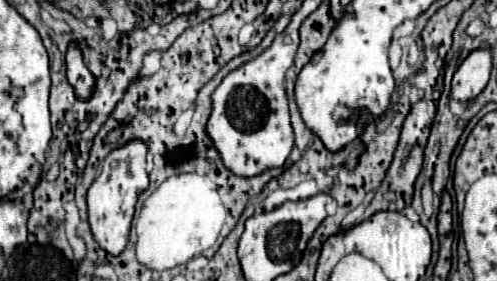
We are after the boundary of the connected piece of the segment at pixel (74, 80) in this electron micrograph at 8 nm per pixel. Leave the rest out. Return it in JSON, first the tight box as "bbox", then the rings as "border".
{"bbox":[65,42,93,100],"border":[[[71,42],[71,46],[67,48],[65,60],[67,60],[67,80],[69,80],[69,84],[77,90],[77,96],[79,96],[79,98],[87,100],[87,98],[91,96],[93,76],[91,76],[91,72],[85,68],[81,50],[79,50],[79,46],[77,46],[75,42]]]}

